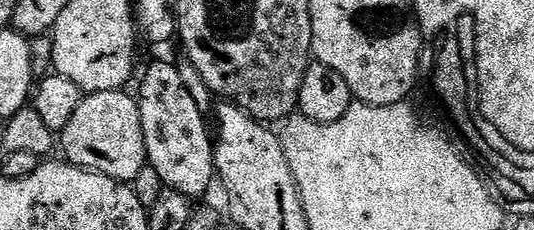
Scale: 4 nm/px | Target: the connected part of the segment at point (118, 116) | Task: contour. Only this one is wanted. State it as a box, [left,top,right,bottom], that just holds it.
[60,91,148,182]

